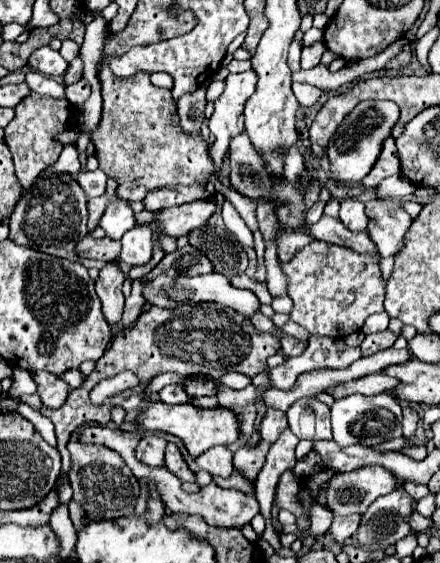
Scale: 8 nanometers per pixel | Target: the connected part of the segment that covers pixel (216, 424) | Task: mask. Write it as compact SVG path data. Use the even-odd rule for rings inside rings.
M153 402L151 406L147 406L141 414L141 424L145 430L155 430L155 432L169 432L175 434L183 440L183 444L187 446L187 452L195 458L199 454L203 454L205 450L213 448L213 446L229 446L233 444L239 434L241 434L241 422L237 420L237 414L229 408L199 408L193 406L191 402L185 404L163 404L163 402Z

